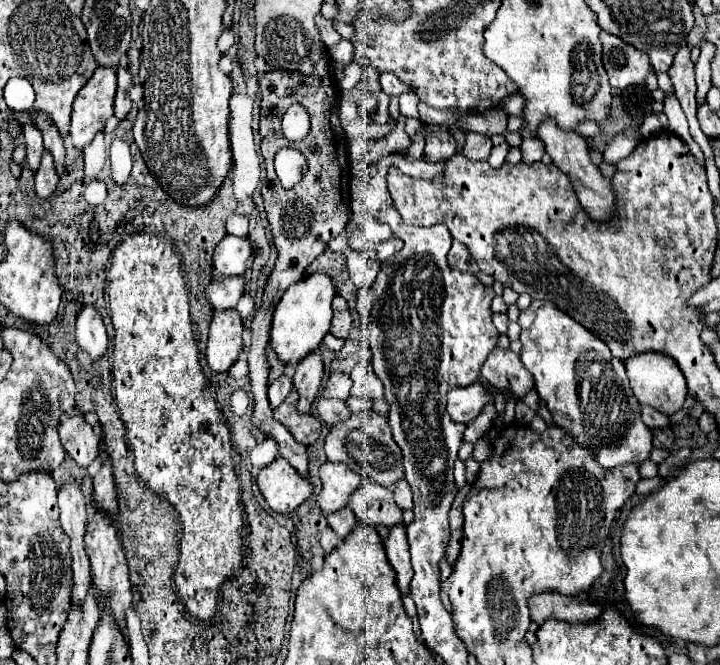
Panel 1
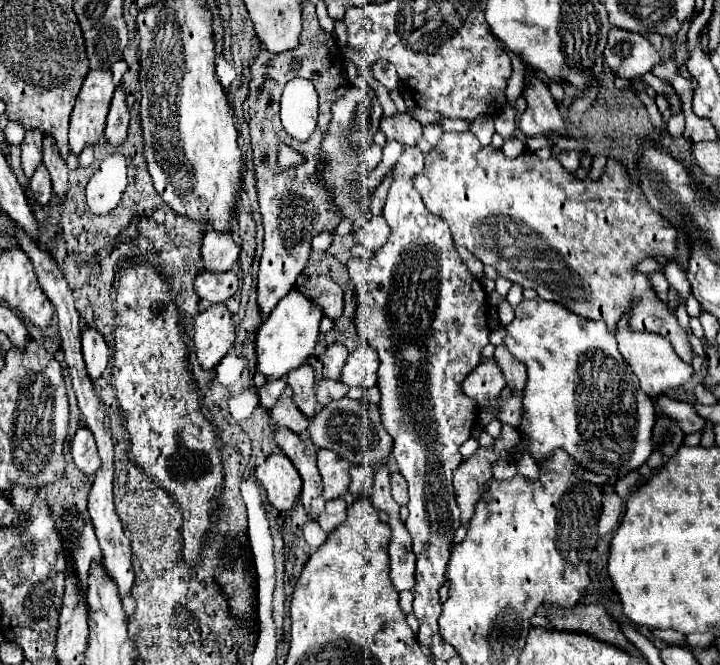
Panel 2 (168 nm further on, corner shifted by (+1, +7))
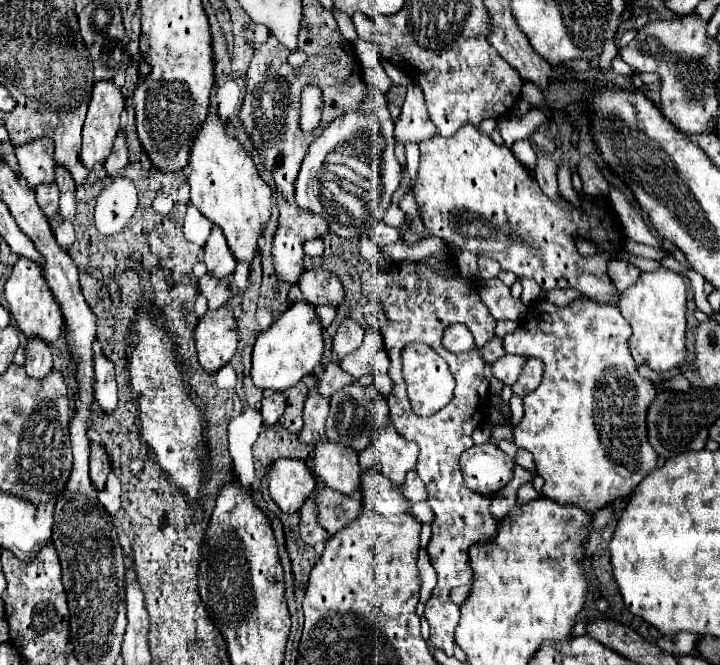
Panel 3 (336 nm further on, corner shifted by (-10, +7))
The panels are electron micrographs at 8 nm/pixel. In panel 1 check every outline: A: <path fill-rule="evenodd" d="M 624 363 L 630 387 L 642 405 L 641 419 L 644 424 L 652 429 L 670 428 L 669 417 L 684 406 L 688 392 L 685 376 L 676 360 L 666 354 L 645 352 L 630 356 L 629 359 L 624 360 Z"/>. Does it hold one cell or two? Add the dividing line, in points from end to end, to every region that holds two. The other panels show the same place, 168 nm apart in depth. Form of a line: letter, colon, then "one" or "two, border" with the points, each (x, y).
A: two, border (642, 405), (650, 405), (669, 416)

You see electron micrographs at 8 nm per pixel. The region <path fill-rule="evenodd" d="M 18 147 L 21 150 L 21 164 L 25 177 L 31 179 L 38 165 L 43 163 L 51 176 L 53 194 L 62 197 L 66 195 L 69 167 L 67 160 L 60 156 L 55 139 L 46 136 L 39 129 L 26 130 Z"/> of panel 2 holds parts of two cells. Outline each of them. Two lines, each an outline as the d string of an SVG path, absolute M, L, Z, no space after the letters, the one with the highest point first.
M39 129L26 130L19 149L21 150L21 164L25 177L31 179L38 165L43 163L43 138L45 133Z
M43 138L43 165L46 166L51 176L53 194L62 196L67 193L68 172L67 160L62 159L56 148L54 138Z

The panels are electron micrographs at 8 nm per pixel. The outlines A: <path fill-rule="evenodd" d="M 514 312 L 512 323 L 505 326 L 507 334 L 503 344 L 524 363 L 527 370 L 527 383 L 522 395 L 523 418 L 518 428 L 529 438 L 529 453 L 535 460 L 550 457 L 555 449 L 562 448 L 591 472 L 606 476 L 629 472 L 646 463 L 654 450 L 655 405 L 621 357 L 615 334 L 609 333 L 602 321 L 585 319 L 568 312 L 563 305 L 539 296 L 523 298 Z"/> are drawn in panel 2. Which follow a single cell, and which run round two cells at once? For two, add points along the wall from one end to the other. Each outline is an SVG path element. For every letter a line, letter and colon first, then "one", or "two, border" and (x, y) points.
A: one

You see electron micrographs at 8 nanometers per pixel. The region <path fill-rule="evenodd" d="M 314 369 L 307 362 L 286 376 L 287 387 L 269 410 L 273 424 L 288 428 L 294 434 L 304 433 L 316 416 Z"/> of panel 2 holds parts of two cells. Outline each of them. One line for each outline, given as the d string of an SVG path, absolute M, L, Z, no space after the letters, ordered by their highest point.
M307 362L292 369L286 376L287 385L293 390L293 401L306 417L316 416L316 385L314 369Z
M290 385L284 388L276 404L269 410L269 417L273 419L273 424L288 428L294 434L304 433L312 421L312 418L306 417L295 405Z

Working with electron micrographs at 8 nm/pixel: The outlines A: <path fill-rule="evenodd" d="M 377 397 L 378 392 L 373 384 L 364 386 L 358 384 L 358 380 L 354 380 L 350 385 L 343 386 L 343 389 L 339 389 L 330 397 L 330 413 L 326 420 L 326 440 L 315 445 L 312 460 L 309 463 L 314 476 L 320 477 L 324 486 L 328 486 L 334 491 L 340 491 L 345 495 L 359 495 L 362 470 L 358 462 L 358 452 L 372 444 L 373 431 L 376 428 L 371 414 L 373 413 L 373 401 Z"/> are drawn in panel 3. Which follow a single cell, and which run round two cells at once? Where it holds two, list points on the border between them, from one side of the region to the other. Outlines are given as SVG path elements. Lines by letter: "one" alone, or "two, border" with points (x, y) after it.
A: two, border (326, 440), (350, 446), (357, 452)

